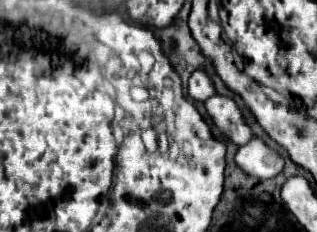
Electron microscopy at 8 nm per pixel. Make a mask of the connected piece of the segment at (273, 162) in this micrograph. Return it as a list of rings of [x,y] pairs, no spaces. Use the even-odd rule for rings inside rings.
[[[254,136],[248,144],[244,144],[236,154],[236,164],[250,176],[266,180],[274,178],[284,168],[284,158],[272,150],[262,138]]]

